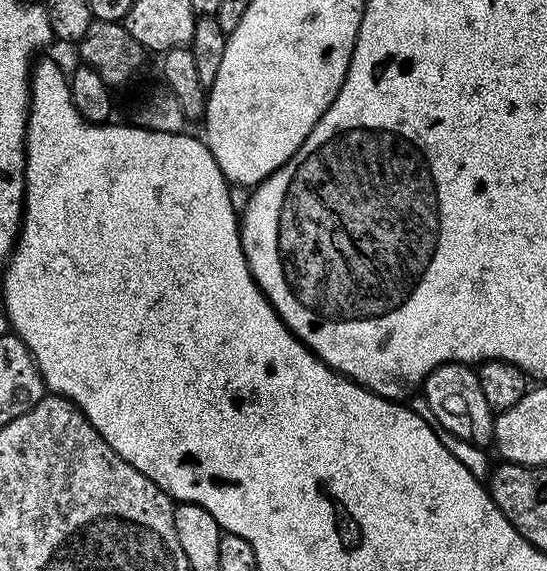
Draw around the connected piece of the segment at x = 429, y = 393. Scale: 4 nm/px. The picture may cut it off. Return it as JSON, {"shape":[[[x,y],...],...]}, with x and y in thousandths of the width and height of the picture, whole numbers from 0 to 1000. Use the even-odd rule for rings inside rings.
{"shape":[[[810,636],[782,655],[771,673],[771,690],[786,706],[793,730],[808,744],[810,755],[821,755],[845,772],[865,776],[870,783],[890,785],[901,774],[907,758],[907,736],[896,709],[888,709],[888,694],[881,690],[881,674],[874,674],[872,644],[852,636]]]}

